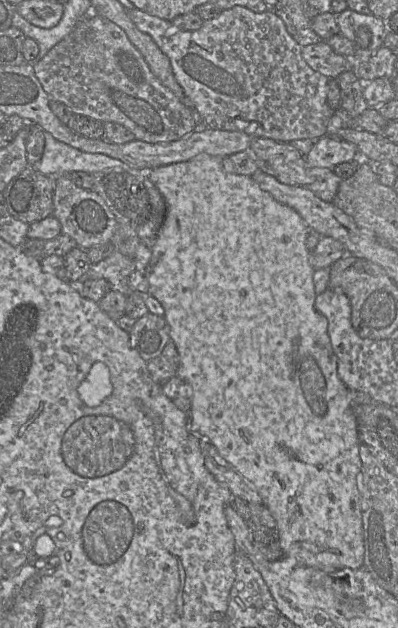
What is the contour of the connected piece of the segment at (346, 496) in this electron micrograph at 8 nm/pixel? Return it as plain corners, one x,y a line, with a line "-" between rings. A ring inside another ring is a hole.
200,153
191,160
160,166
147,172
147,177
166,203
165,218
151,247
151,259
145,268
150,284
149,294
164,308
170,337
179,354
177,376
187,382
191,389
190,431
212,444
226,461
254,484
262,498
262,504
276,520
278,538
285,556
293,557
301,565
324,570
359,569
364,567
365,551
357,486
362,467
360,440
353,393
338,376
337,357
328,335
328,321
315,309
315,270
310,263
311,253
306,247
310,228
294,209
262,190
252,177
226,172
222,161
223,158

